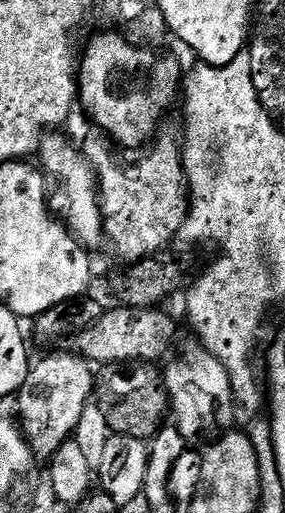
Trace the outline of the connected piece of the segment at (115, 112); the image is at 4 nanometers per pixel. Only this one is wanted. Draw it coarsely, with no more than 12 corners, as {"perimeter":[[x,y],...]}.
{"perimeter":[[98,35],[80,107],[115,144],[145,144],[179,98],[176,60]]}

